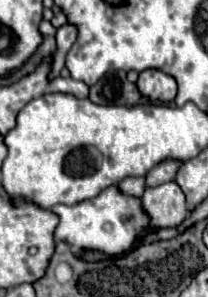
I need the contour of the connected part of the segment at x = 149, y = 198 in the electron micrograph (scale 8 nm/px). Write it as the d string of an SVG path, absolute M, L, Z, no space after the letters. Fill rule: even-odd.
M174 181L148 187L142 195L142 209L148 213L152 229L174 229L186 217L184 193Z

